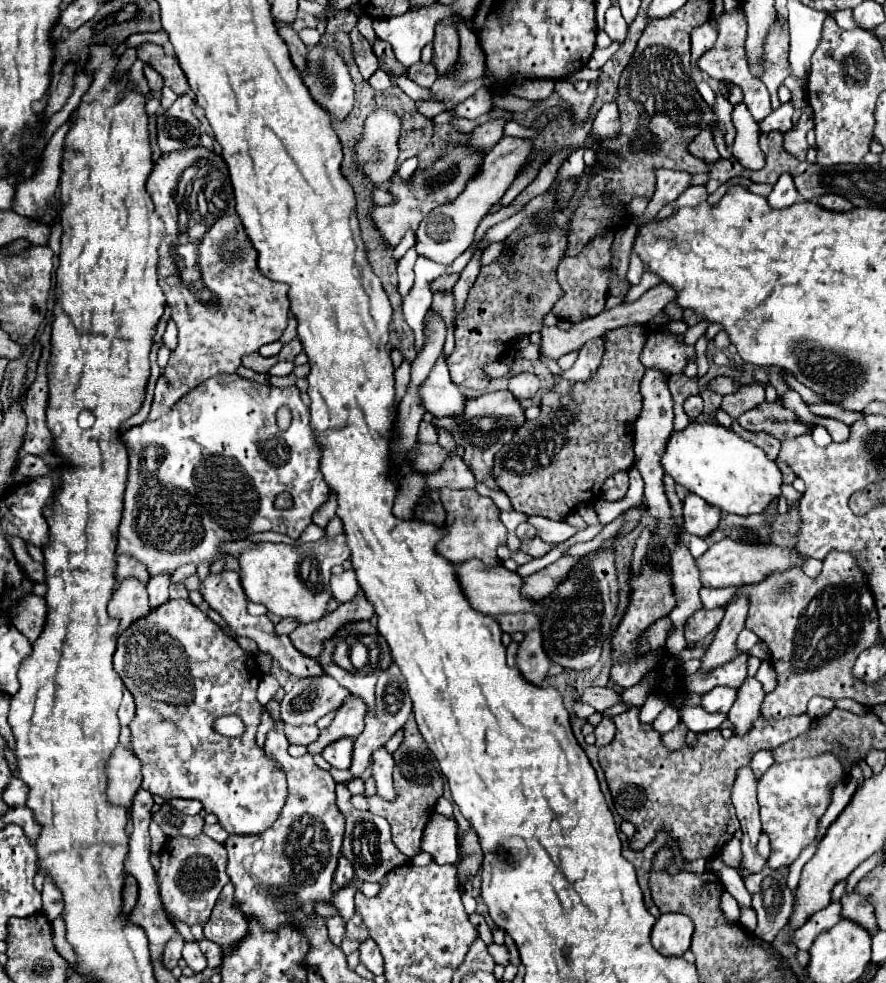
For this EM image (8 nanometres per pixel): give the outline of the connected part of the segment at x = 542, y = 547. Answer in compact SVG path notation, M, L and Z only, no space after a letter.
M530 539L530 541L524 541L522 545L520 545L520 551L524 551L524 553L528 553L528 555L544 555L546 551L548 551L550 547L542 541L542 539Z

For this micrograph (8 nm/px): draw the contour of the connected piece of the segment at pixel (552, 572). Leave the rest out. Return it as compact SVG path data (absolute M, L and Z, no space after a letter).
M562 555L556 563L552 563L548 567L544 567L542 571L536 571L530 577L526 577L522 593L530 599L542 599L542 597L550 595L582 559L584 557Z

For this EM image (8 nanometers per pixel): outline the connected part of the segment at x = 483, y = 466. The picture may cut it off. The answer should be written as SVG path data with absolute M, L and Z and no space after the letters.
M506 389L506 391L494 391L494 393L484 393L476 399L468 399L468 405L460 417L442 417L434 419L434 427L448 427L454 441L458 445L464 445L464 463L476 473L476 481L486 485L488 489L500 491L494 477L494 455L508 443L512 441L512 429L520 427L526 421L524 407L518 403L518 399Z

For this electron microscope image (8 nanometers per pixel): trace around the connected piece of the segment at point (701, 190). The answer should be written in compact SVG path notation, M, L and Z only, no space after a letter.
M704 185L688 187L678 199L666 203L666 205L658 211L656 219L664 219L664 217L672 215L672 211L676 211L676 209L680 209L680 207L696 207L696 205L700 205L700 203L706 201L708 195Z

